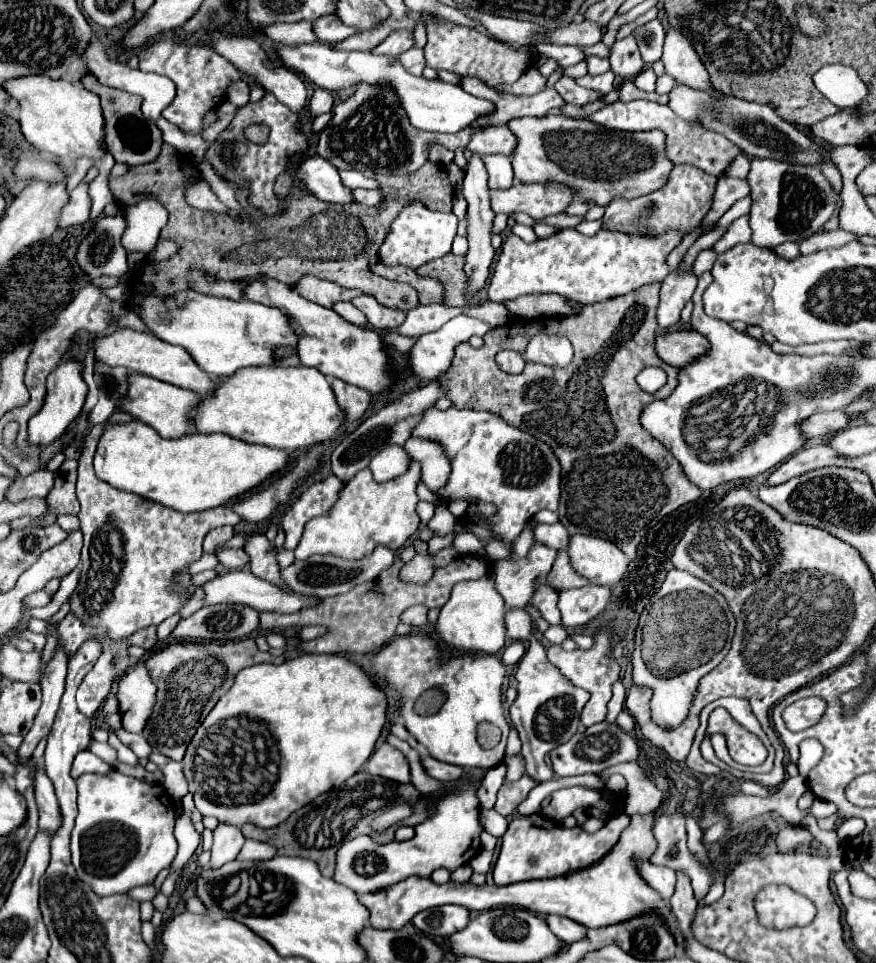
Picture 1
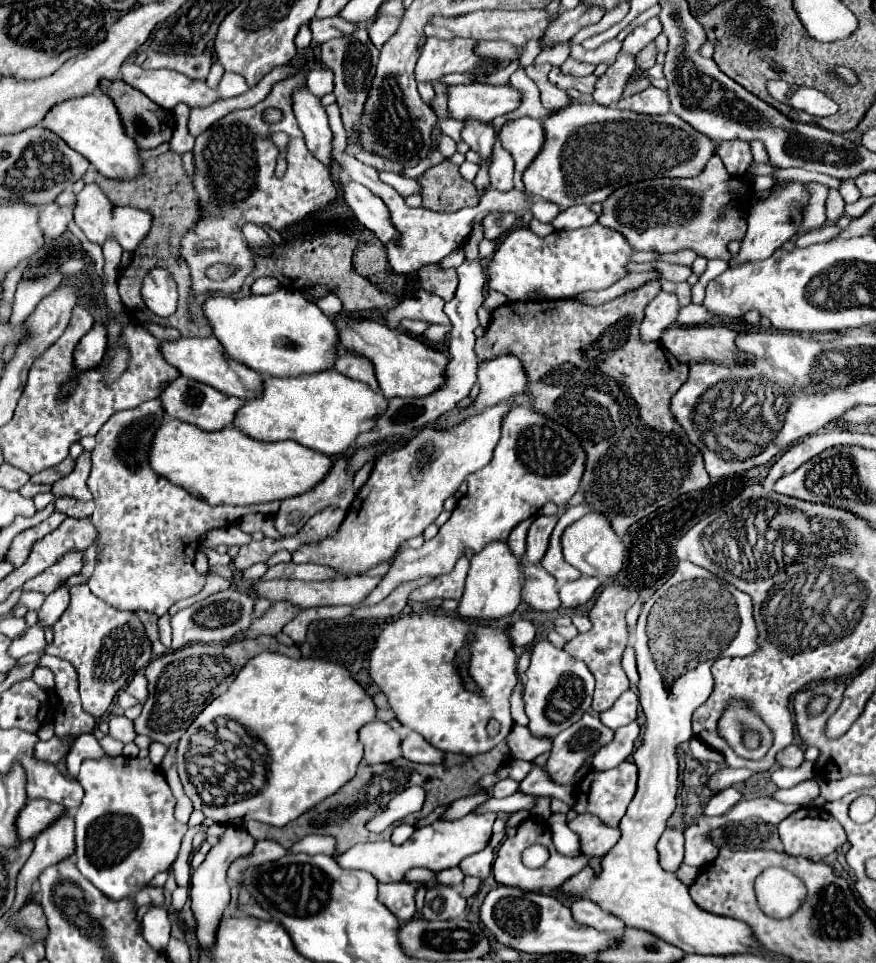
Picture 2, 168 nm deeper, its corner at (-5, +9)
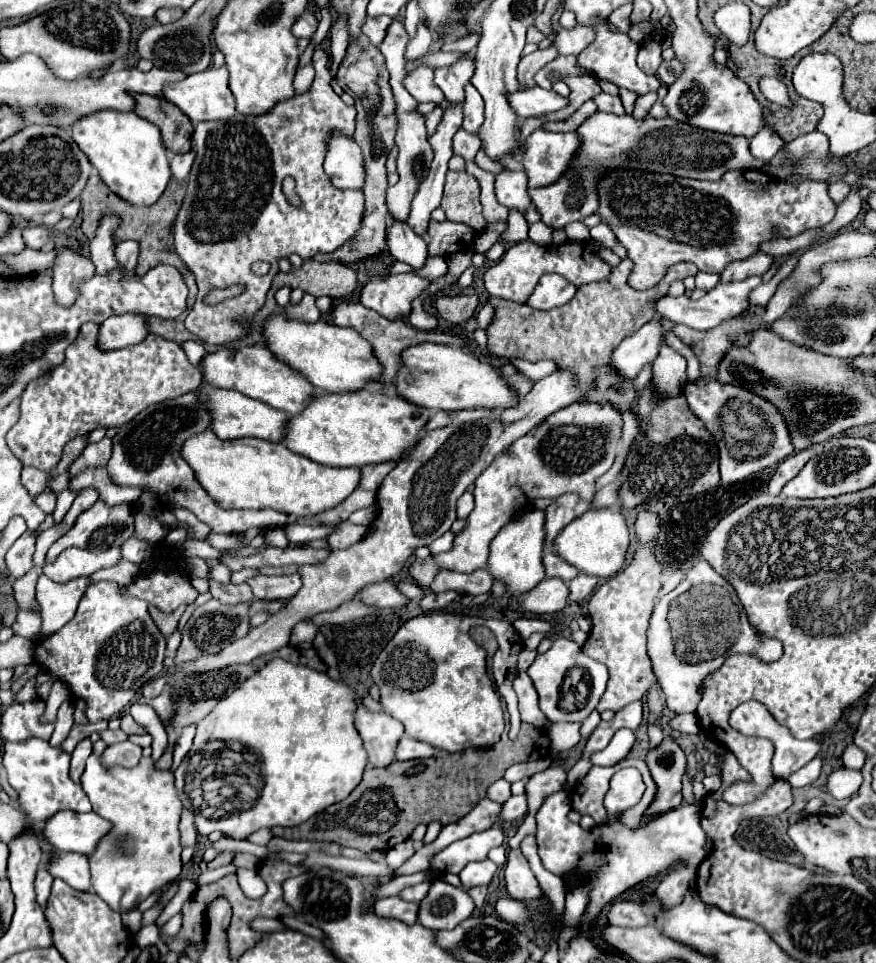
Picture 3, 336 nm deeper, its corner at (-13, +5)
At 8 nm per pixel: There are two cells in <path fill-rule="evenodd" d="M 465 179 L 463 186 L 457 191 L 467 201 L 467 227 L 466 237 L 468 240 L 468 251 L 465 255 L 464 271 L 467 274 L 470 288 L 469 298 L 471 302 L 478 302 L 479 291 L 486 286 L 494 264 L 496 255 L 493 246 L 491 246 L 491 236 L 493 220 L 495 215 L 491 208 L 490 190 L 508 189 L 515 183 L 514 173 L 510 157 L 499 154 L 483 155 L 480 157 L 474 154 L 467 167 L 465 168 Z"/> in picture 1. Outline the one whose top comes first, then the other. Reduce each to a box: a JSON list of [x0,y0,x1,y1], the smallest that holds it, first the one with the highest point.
[[457,154,496,302],[483,154,515,190]]

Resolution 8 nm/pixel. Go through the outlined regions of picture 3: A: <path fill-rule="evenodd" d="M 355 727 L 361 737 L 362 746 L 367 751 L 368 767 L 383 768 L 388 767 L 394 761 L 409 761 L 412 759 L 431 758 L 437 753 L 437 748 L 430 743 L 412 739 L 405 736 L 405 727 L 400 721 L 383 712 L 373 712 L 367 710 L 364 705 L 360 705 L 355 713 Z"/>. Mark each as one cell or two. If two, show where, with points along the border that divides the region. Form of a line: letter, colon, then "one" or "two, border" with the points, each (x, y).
A: two, border (404, 736), (396, 743), (396, 760)

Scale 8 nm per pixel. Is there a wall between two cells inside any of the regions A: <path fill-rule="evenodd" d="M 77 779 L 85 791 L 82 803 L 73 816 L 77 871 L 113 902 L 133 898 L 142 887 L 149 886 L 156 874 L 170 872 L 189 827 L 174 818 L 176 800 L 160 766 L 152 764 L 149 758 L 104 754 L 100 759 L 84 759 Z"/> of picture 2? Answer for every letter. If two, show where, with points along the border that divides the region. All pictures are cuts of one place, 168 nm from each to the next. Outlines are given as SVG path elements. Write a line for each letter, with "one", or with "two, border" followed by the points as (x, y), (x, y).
A: one

